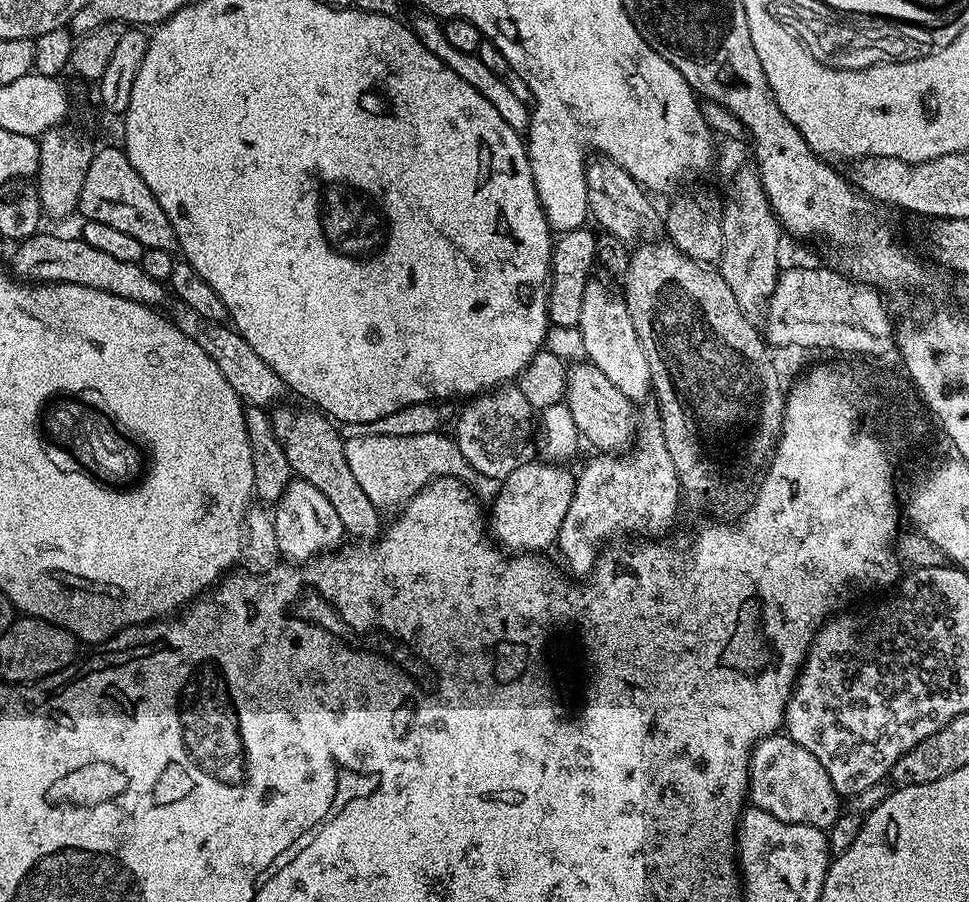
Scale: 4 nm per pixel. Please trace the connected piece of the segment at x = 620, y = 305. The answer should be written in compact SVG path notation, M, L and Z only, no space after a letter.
M590 282L586 286L586 294L582 294L579 332L584 352L588 355L585 357L598 366L598 370L602 370L602 374L606 374L606 378L610 378L610 382L614 382L614 386L618 386L618 390L622 390L628 400L639 402L647 396L649 398L653 391L651 372L642 343L638 340L638 330L634 330L634 322L623 299L616 297L615 300L608 293L606 285Z

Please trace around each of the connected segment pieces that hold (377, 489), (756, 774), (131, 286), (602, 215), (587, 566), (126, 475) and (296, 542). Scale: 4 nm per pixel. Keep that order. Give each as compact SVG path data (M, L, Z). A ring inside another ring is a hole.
M443 431L430 434L414 434L410 438L393 436L359 436L344 441L346 466L358 478L358 486L366 490L370 502L378 509L393 510L413 500L422 489L433 480L442 480L446 476L464 478L470 469L462 450L458 450L451 435L444 436Z
M787 734L767 736L756 743L748 759L748 795L755 807L766 810L766 814L774 814L774 818L782 818L782 822L825 830L831 828L842 811L842 798L822 762Z
M45 230L36 232L28 239L21 240L15 245L16 253L12 256L11 275L21 282L29 284L77 284L78 286L90 286L94 290L106 290L106 294L118 294L118 298L130 298L130 302L144 304L147 308L159 309L160 303L166 296L166 288L161 281L150 278L142 266L134 262L122 262L110 254L105 254L103 250L97 250L95 246L90 246L83 238L71 240L68 236L51 236Z
M597 155L595 159L589 159L586 164L588 210L591 219L596 219L603 231L614 234L614 238L624 241L625 245L655 241L659 237L656 235L659 232L661 235L662 232L662 216L661 213L656 213L656 208L652 205L653 197L609 156Z
M659 411L648 412L638 424L634 437L634 447L623 454L592 454L584 464L584 469L576 476L574 498L570 502L570 510L566 510L566 518L562 518L562 530L558 530L555 547L560 548L560 556L564 559L563 567L573 577L584 578L592 571L602 549L615 536L624 536L627 532L637 532L640 538L660 538L672 524L676 511L682 502L682 489L674 461L667 450L666 438L663 436L663 422Z
M60 400L48 412L48 432L60 448L65 448L78 463L92 472L97 472L108 484L132 484L140 476L140 452L99 412L80 400Z
M294 478L286 486L282 498L274 506L276 525L274 534L278 534L278 550L285 561L295 565L307 564L318 556L325 555L341 547L346 533L342 518L338 518L334 506L322 494L322 490L310 486L310 482Z

